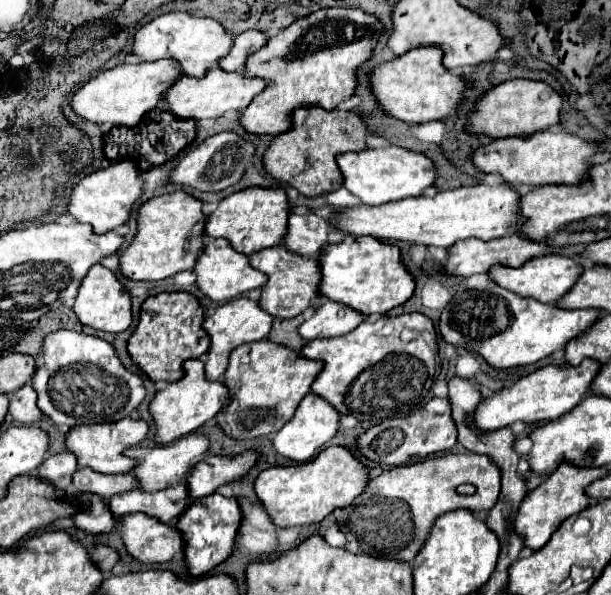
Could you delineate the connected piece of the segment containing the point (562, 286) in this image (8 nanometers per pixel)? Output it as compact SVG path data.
M543 255L543 257L529 259L521 267L495 265L495 267L489 269L489 277L491 277L493 283L497 283L503 289L513 291L515 295L531 297L531 299L537 299L541 303L555 303L557 299L561 299L573 287L573 283L579 279L581 271L583 271L583 267L571 257L565 257L565 255Z

